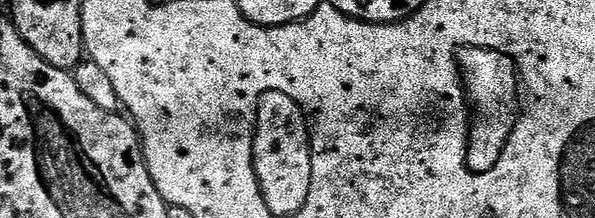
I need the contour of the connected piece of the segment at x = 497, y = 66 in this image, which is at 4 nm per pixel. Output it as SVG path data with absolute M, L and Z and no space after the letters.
M462 48L458 52L458 63L467 99L474 109L468 134L468 168L472 172L489 172L494 170L518 119L516 61L506 52L493 48Z

